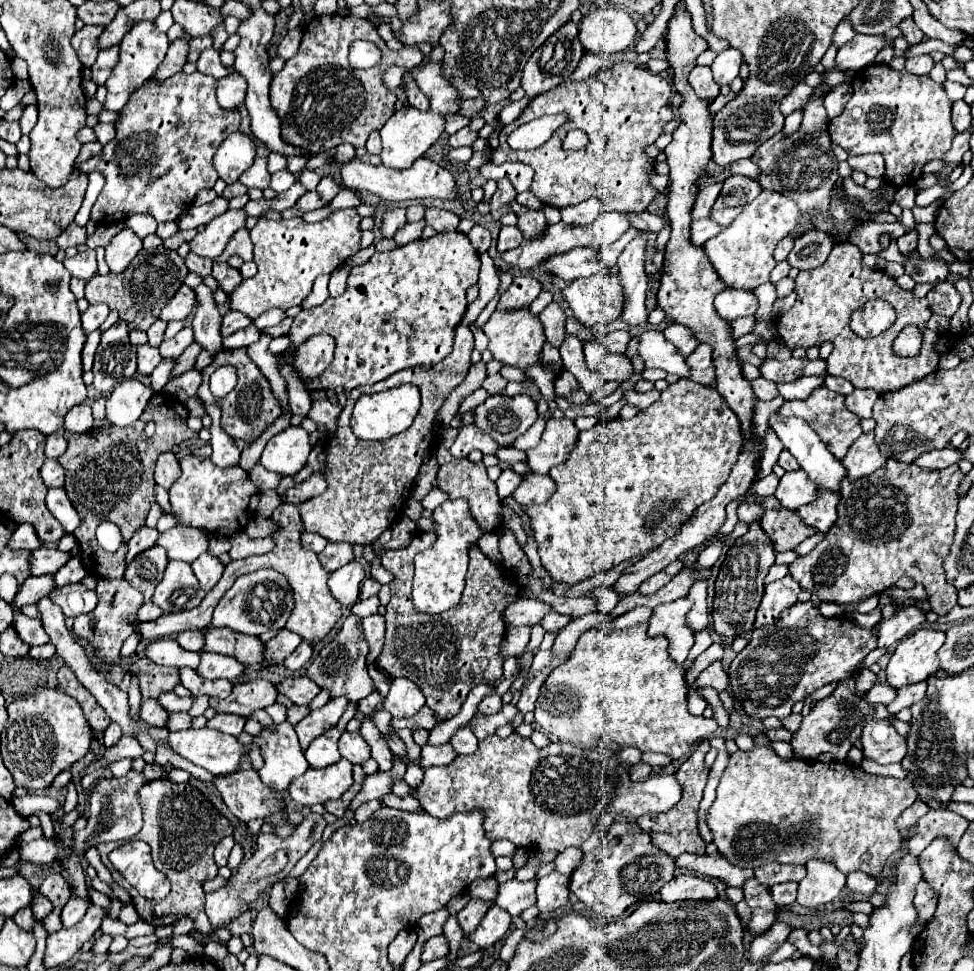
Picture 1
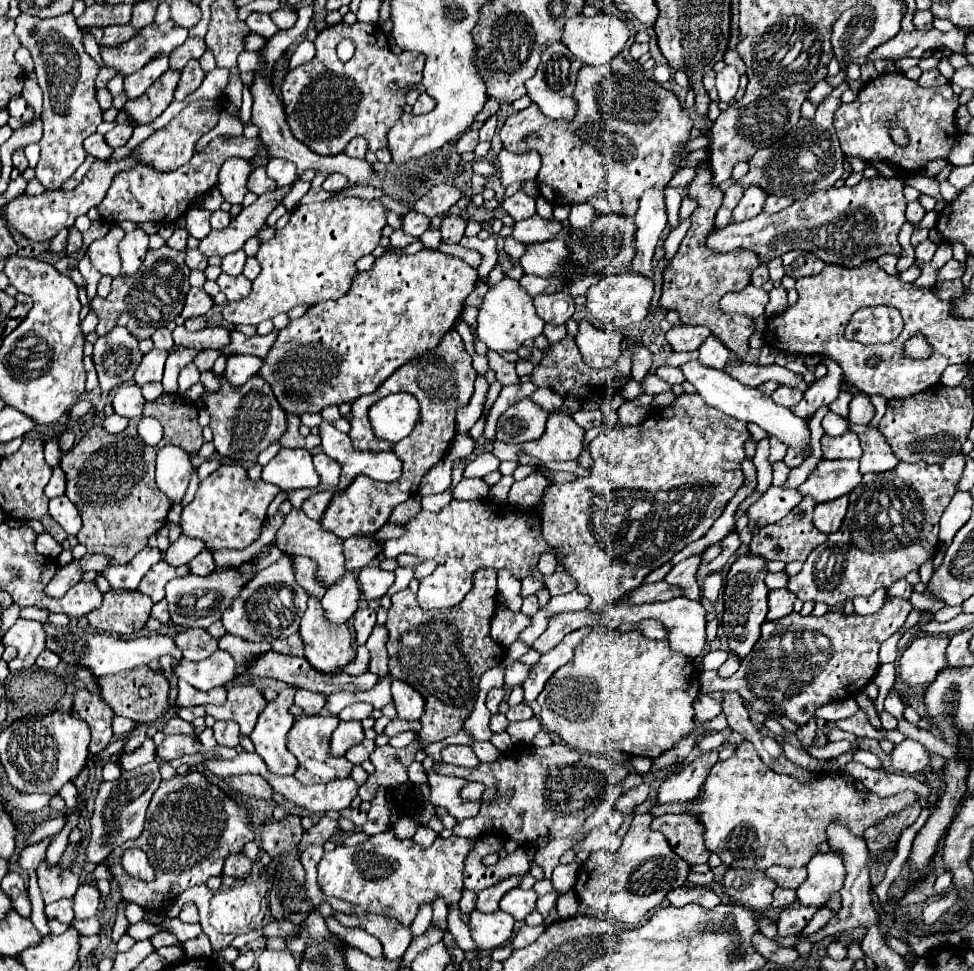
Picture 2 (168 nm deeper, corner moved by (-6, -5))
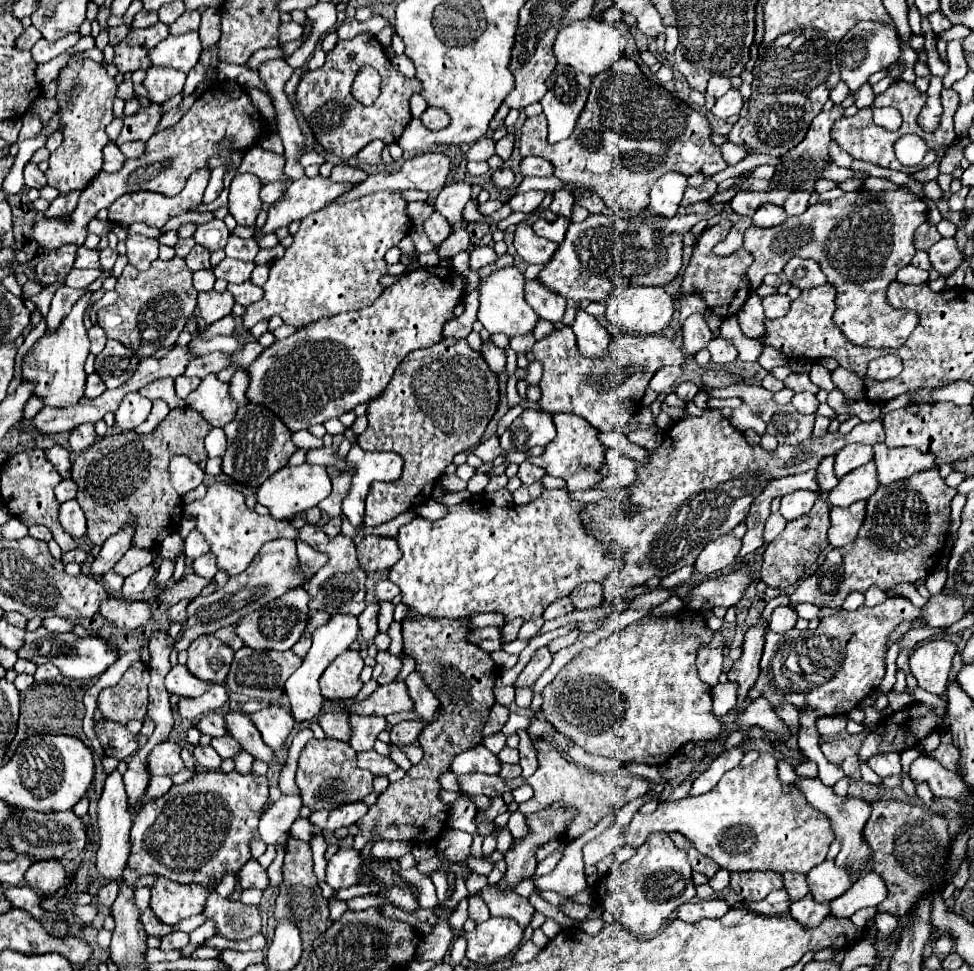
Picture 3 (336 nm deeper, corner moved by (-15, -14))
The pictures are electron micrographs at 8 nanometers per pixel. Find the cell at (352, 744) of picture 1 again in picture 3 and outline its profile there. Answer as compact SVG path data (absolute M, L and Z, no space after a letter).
M364 751L364 753L358 753L358 765L362 769L368 769L372 771L374 775L388 775L396 769L396 763L390 759L390 757L384 757L384 755L378 755L376 751Z

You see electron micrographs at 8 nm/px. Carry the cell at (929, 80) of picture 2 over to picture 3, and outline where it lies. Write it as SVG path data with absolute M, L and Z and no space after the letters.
M930 77L928 101L918 115L918 123L922 127L926 127L926 131L934 131L938 127L938 121L940 121L940 115L942 115L942 105L940 105L940 91L942 89L944 89L942 77Z

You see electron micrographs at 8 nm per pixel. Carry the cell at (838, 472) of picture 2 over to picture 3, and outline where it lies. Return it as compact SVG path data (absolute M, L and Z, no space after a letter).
M870 461L860 469L854 469L852 473L838 479L838 485L832 491L828 491L826 499L830 505L848 507L856 501L868 499L876 491L876 487L878 487L876 467L874 467L874 461Z

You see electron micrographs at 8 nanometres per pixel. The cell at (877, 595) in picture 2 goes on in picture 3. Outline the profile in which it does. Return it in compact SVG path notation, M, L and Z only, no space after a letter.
M870 587L864 597L866 597L866 599L864 599L864 605L866 605L866 607L874 607L874 605L878 605L878 603L884 603L884 599L888 599L886 591L880 591L878 587Z

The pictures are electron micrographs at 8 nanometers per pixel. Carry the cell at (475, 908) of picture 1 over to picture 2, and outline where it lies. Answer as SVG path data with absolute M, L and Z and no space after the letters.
M517 874L517 876L505 878L503 882L497 882L489 890L481 890L477 894L477 910L479 912L495 912L495 910L499 910L499 900L503 898L503 894L509 892L511 888L517 888L519 882L521 882L521 878L523 876Z

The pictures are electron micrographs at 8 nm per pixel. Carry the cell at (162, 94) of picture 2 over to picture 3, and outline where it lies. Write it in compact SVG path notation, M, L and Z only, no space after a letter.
M150 103L148 107L140 107L134 115L124 117L124 127L116 145L126 141L148 141L152 133L156 133L160 119L162 119L162 105Z

